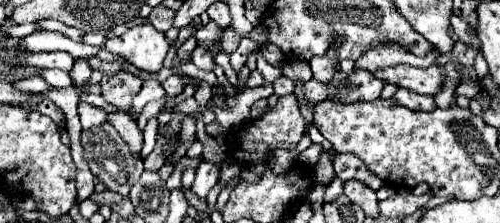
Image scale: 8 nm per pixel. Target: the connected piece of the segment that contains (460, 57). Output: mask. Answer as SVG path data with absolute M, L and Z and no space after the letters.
M458 42L454 49L447 53L441 54L436 61L437 65L445 65L447 62L456 62L466 68L471 68L474 65L475 57L481 52L480 48L467 47L462 42Z

